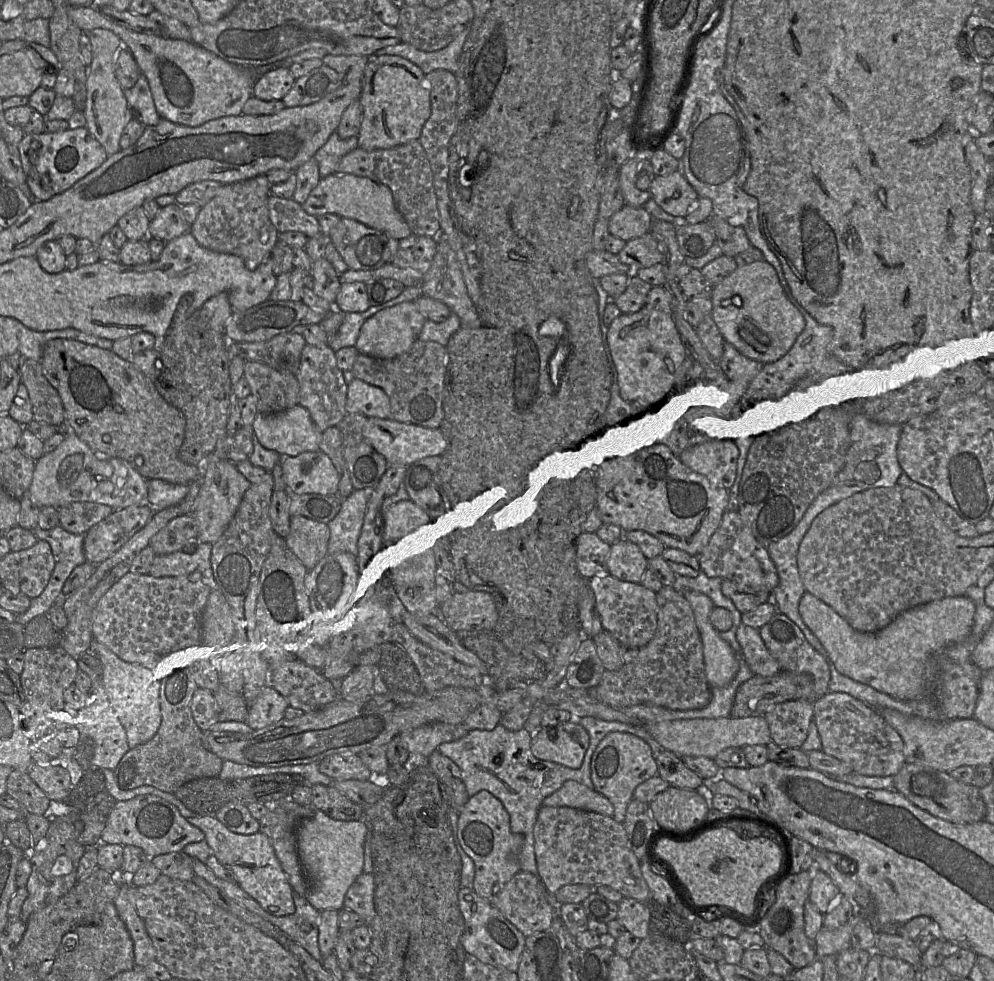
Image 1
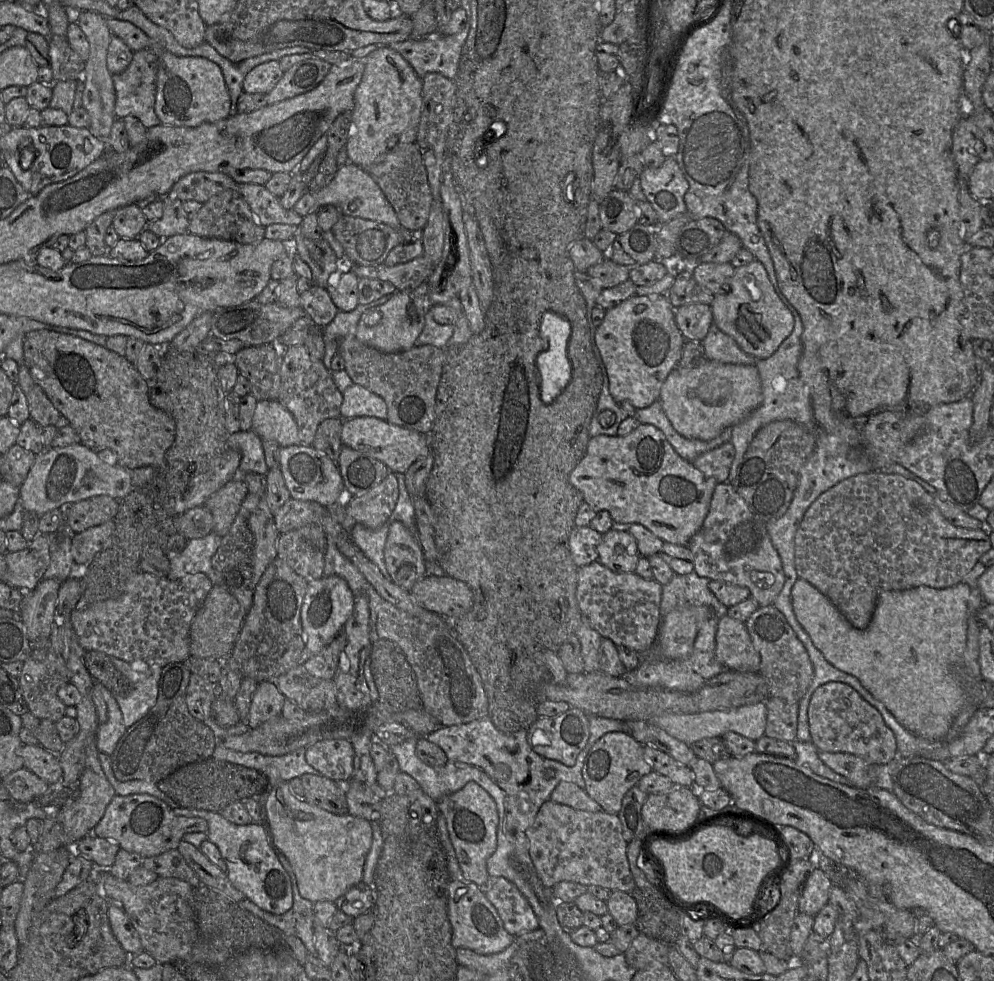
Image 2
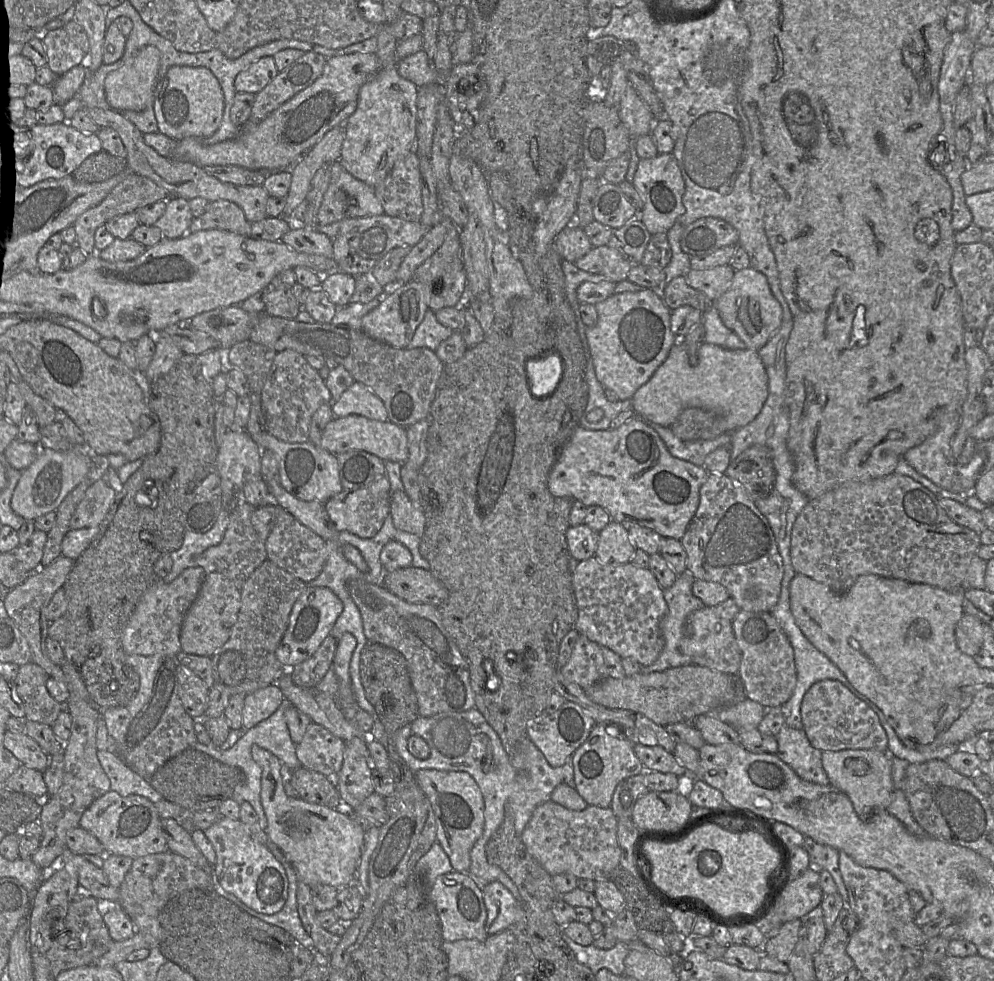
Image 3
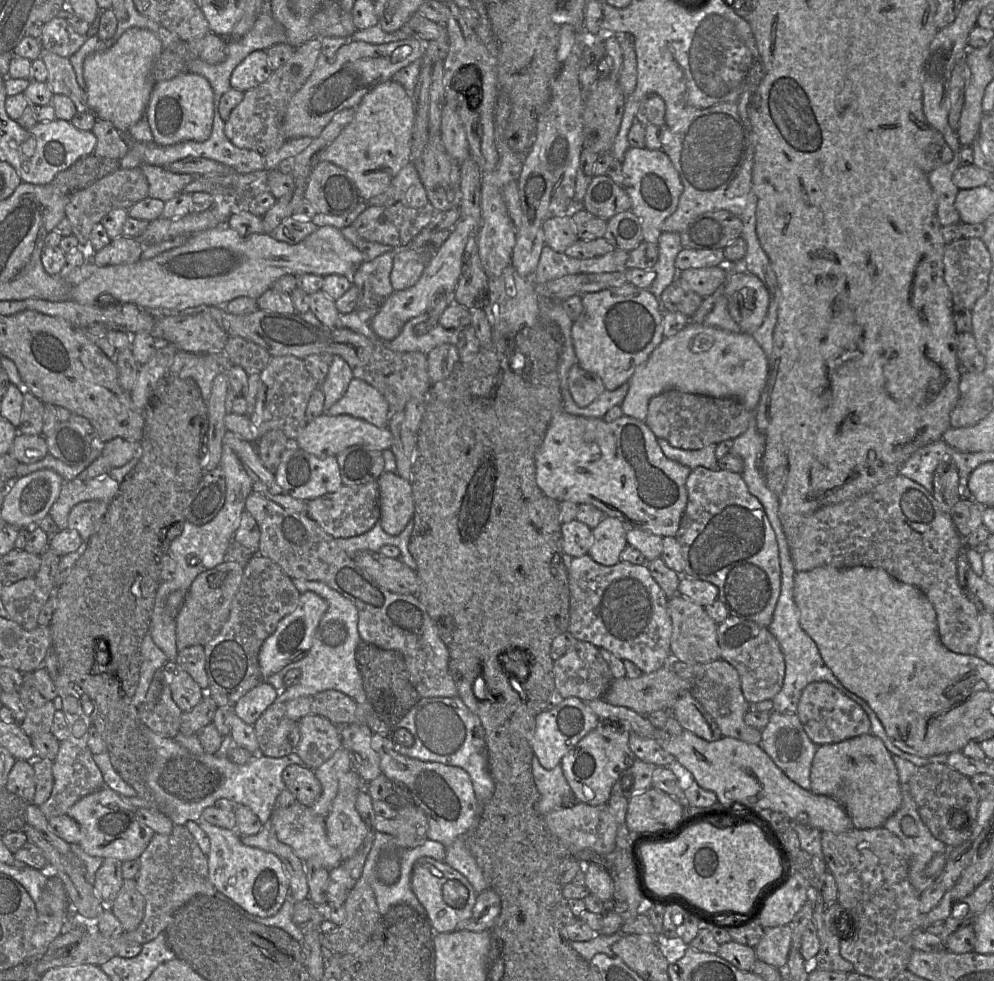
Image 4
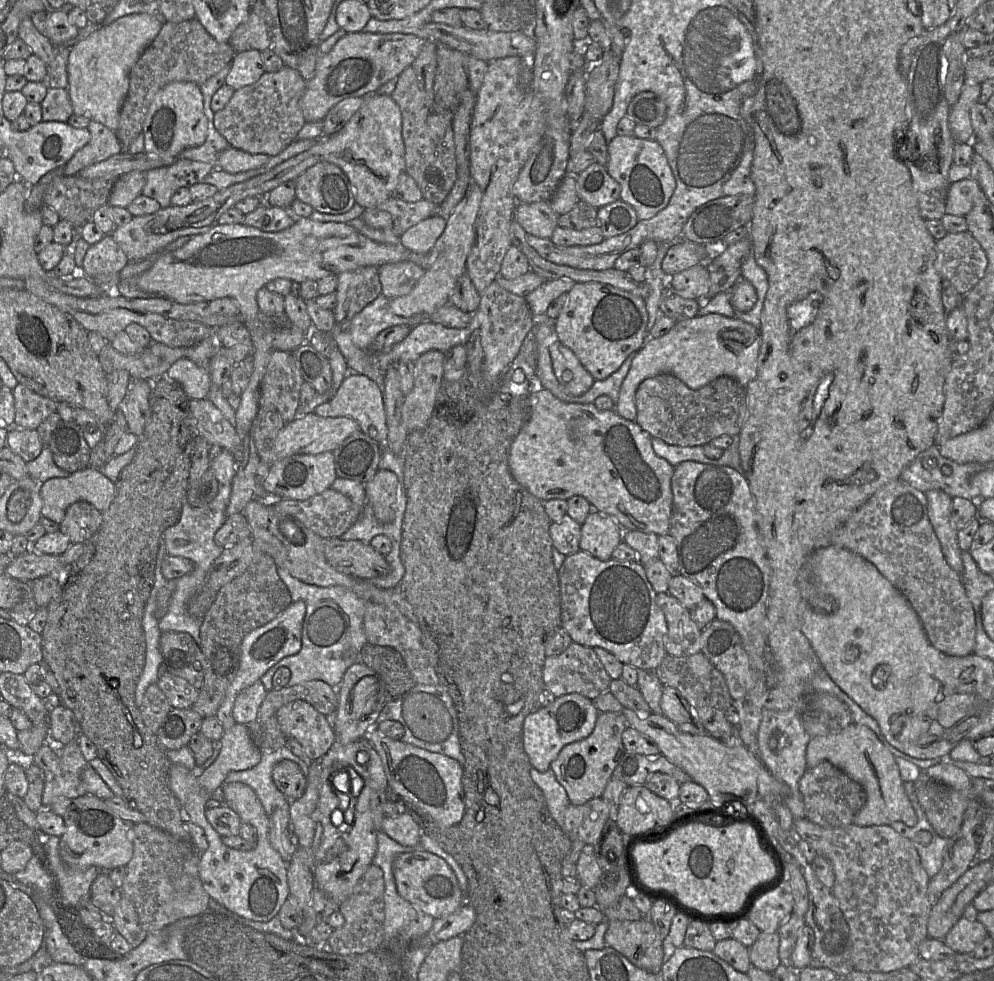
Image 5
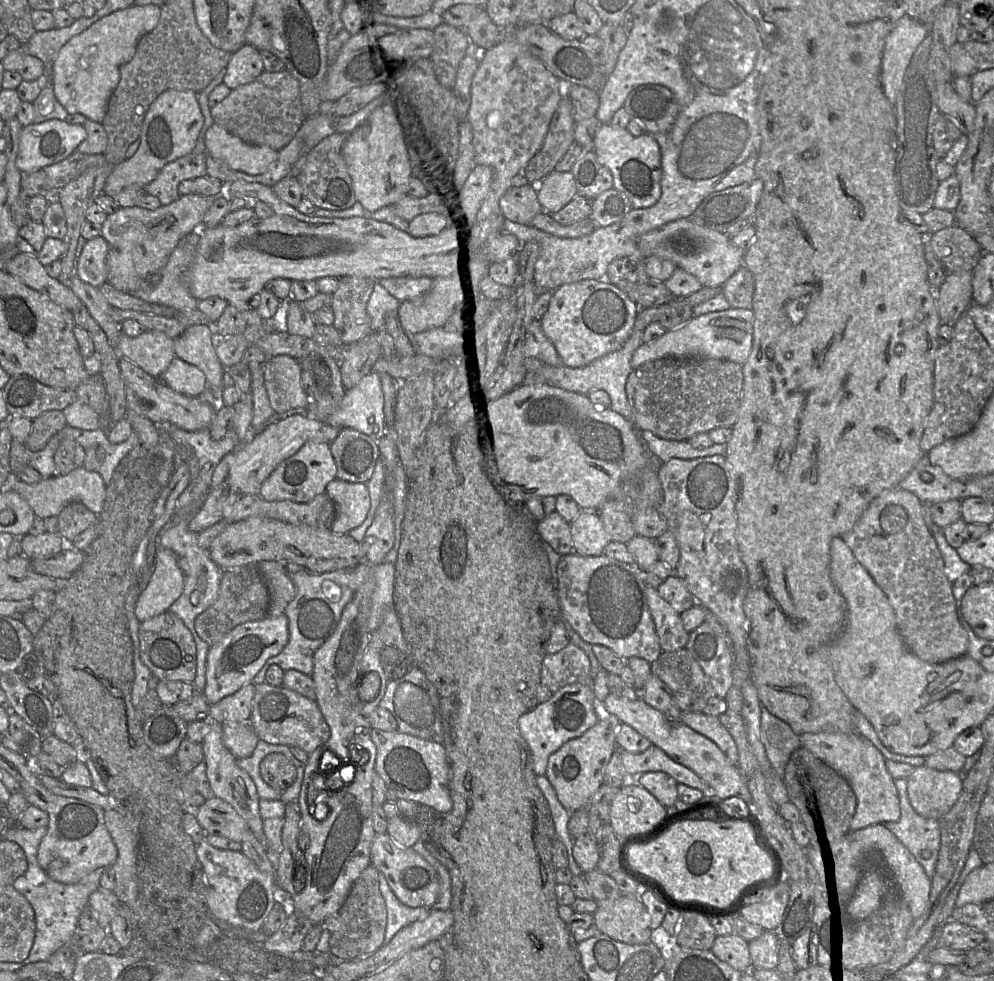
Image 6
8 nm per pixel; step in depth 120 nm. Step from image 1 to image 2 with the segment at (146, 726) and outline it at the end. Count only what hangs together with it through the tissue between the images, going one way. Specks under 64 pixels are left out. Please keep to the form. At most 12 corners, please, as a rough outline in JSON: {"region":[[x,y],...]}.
{"region":[[111,657],[130,682],[114,695],[126,728],[156,703],[163,667]]}

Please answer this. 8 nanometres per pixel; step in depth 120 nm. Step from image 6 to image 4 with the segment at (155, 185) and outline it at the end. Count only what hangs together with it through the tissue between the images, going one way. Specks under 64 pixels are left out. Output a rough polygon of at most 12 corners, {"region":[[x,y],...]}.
{"region":[[140,166],[148,196],[164,202],[196,177],[161,166]]}

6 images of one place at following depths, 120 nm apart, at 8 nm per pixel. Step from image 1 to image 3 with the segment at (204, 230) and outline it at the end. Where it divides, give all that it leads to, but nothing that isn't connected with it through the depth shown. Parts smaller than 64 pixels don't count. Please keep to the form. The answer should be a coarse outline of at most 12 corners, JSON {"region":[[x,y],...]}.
{"region":[[210,202],[188,232],[210,229],[251,236],[251,223],[234,202]]}

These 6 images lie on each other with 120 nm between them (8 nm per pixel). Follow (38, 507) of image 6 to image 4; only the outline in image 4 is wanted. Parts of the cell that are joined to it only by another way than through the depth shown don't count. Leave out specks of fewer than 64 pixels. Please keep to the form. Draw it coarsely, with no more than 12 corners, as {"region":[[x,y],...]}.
{"region":[[109,475],[65,481],[49,516],[58,530],[78,503],[110,504],[119,484]]}

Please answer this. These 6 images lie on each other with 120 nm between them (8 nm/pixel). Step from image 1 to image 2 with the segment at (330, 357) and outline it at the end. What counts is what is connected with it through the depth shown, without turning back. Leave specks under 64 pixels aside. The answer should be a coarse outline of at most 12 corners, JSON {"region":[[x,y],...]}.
{"region":[[304,344],[282,350],[277,399],[302,445],[340,418],[343,393]]}

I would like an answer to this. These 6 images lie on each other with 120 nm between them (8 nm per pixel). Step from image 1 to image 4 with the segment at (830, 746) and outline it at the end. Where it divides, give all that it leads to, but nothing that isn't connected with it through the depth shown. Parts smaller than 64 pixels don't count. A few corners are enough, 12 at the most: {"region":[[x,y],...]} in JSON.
{"region":[[829,682],[803,690],[797,715],[817,746],[871,733],[863,708]]}

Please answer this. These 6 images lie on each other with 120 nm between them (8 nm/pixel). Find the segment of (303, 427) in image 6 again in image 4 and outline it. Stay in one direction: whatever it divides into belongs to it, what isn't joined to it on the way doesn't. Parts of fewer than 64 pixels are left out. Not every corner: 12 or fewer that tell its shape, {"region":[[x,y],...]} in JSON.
{"region":[[327,413],[307,423],[295,440],[318,458],[355,445],[391,448],[389,428]]}

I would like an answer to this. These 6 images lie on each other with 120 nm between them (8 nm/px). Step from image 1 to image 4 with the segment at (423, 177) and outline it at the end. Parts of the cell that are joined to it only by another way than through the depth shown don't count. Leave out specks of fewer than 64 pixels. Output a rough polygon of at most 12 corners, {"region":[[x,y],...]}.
{"region":[[411,161],[367,204],[430,206]]}

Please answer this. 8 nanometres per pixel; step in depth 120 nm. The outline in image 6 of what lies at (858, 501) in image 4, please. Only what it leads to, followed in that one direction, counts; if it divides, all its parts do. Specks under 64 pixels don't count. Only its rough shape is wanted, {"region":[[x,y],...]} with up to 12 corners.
{"region":[[900,487],[843,539],[910,652],[967,655],[923,503]]}

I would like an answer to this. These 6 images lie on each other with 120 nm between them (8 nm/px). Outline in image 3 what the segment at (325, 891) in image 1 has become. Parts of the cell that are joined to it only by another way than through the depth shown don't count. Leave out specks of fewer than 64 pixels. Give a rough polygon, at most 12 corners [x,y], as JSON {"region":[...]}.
{"region":[[257,745],[266,836],[309,887],[353,884],[366,827],[287,796]]}

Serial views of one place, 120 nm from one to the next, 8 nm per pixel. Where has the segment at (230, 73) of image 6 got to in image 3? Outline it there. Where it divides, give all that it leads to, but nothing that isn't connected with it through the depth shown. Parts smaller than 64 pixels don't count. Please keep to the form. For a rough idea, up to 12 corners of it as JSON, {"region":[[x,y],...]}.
{"region":[[272,56],[236,76],[237,92],[256,94],[278,72]]}

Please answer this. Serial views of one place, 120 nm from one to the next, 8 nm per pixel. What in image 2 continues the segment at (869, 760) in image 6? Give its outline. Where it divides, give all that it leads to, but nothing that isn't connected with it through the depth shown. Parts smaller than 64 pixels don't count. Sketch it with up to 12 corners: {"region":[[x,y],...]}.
{"region":[[818,751],[819,759],[859,789],[873,785],[878,770],[849,753]]}

